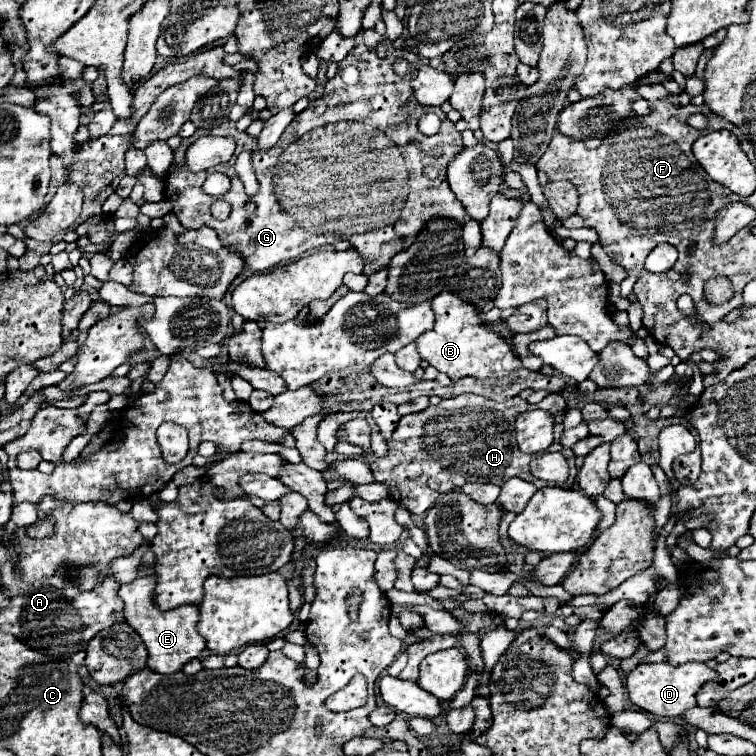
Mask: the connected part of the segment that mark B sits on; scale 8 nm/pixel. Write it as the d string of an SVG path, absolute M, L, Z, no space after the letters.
M442 292L432 300L432 310L436 314L436 326L416 340L418 352L422 360L426 360L438 372L448 374L452 382L464 376L472 376L478 380L502 378L522 368L522 362L514 356L510 344L496 332L490 332L490 328L478 324L480 312L474 306L466 304L450 292Z

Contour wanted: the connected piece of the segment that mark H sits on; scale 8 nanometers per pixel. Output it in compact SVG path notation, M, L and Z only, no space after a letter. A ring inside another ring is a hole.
M476 394L454 396L436 406L428 406L422 412L402 416L398 430L394 430L394 436L388 440L388 454L380 458L368 450L364 460L370 464L376 482L388 484L390 498L410 510L410 514L424 514L434 506L440 494L458 490L468 482L502 486L506 480L518 476L532 482L536 488L544 488L544 482L534 478L528 470L532 456L520 452L514 436L516 416L534 408L562 414L566 410L566 400L562 396L546 396L540 404L532 406L520 396L500 404ZM430 478L440 482L438 490L428 488Z

